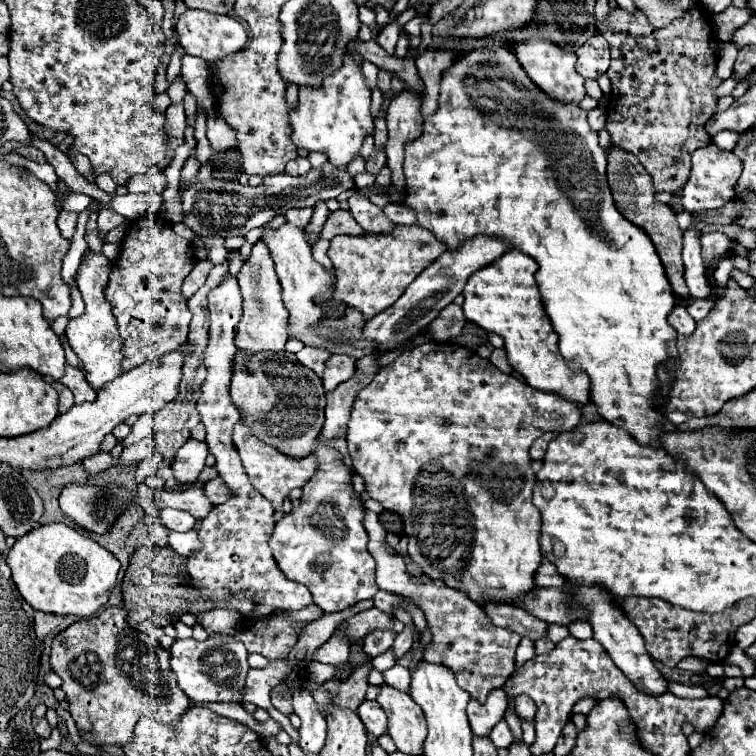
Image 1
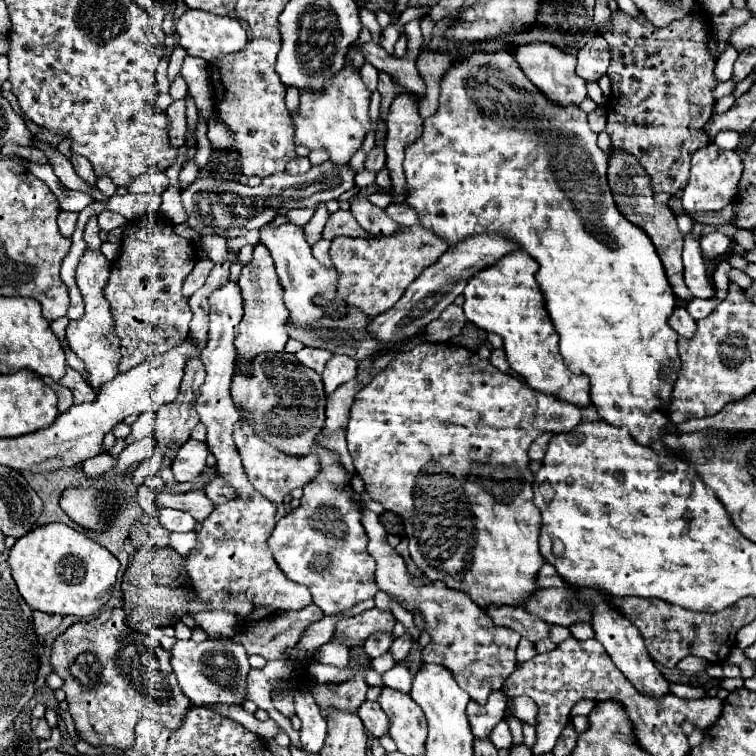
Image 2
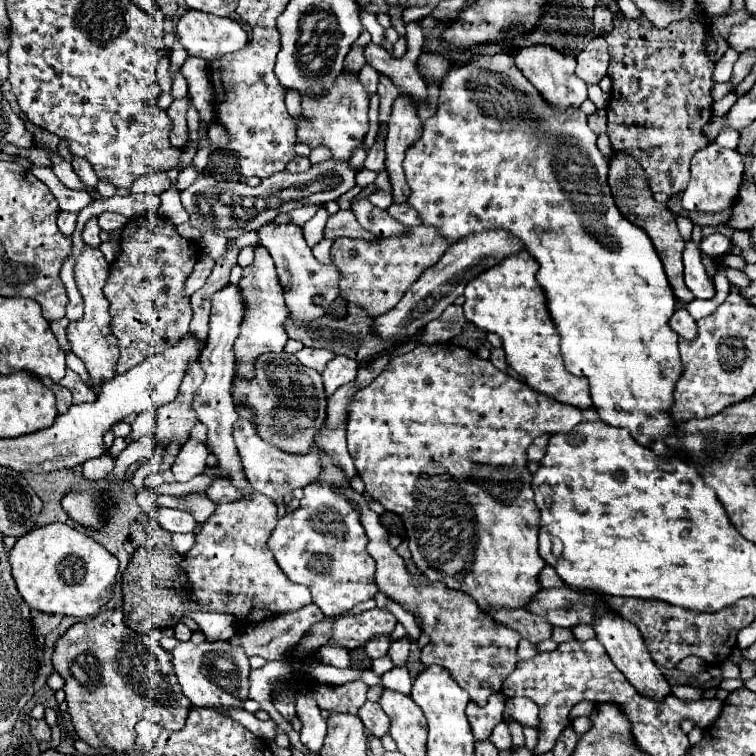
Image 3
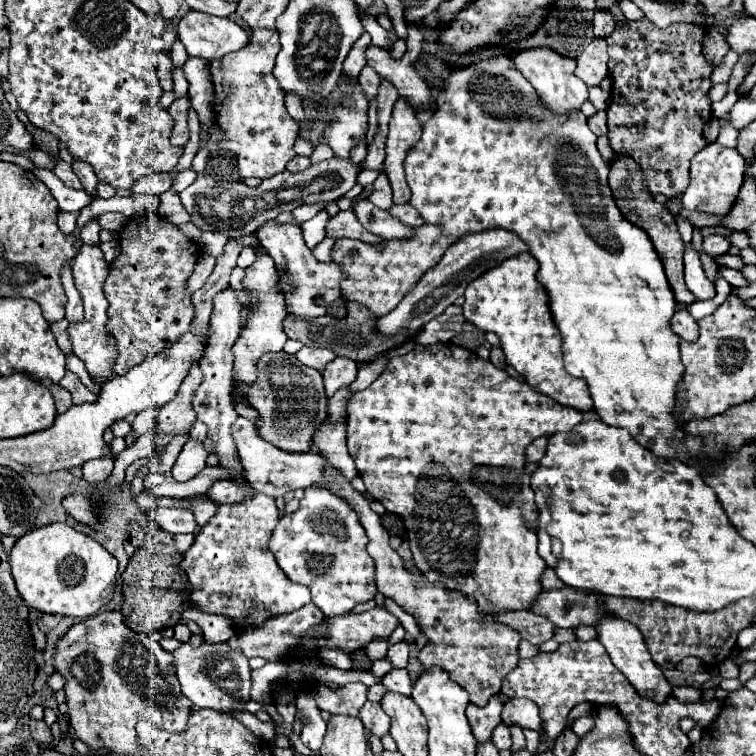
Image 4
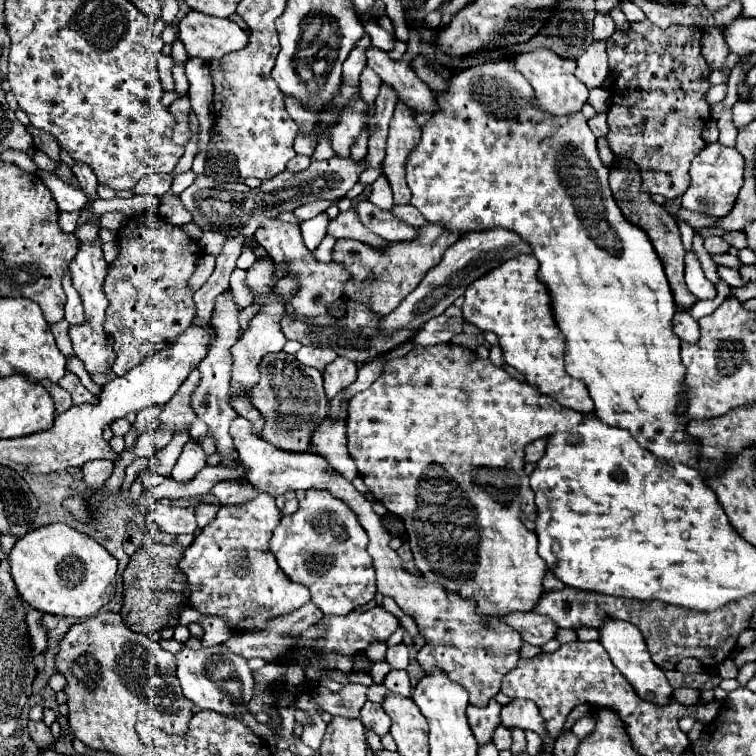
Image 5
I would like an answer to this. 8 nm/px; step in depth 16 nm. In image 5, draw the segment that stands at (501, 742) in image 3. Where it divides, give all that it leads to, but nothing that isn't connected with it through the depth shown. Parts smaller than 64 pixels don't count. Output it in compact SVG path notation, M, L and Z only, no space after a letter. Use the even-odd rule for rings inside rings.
M500 724L500 726L494 730L494 738L492 738L492 742L494 742L496 748L510 748L510 746L512 746L510 730L508 730L506 726Z

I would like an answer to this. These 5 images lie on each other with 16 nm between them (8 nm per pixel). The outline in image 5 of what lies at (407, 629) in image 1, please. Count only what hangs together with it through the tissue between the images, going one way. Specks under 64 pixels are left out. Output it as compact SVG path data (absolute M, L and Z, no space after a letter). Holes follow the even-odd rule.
M404 642L390 646L386 652L386 658L392 668L406 668L408 666L408 646Z

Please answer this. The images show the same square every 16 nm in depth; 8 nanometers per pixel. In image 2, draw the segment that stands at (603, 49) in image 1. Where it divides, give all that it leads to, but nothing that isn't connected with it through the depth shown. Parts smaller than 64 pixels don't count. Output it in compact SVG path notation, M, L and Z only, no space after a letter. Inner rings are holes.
M594 34L586 46L578 50L578 64L576 72L584 80L598 80L602 74L606 74L610 64L610 52L608 42L602 34Z

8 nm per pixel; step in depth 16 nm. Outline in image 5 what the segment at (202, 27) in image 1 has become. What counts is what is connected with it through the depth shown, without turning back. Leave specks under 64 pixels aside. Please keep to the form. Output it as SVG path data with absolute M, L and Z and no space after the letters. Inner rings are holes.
M190 10L178 24L178 38L182 40L182 44L186 46L188 56L198 56L204 60L216 60L222 58L234 50L240 50L248 44L248 34L230 18L214 18L214 16L206 16L202 12Z

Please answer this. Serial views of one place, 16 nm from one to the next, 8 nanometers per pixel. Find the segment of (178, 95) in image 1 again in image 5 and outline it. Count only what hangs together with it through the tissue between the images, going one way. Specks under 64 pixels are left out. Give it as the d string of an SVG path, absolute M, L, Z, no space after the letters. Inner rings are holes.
M182 64L174 66L172 74L174 74L174 92L180 94L180 96L184 96L188 92L188 80L184 76L184 66Z

